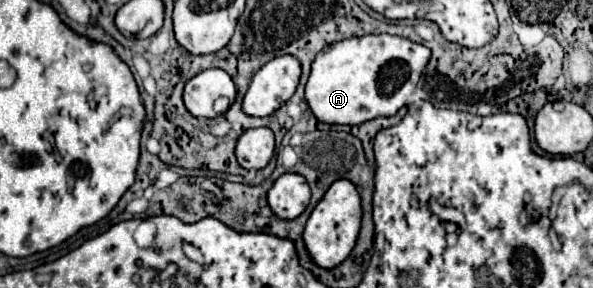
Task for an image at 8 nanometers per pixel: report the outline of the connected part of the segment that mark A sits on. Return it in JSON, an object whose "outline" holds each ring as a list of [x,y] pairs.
{"outline":[[[364,35],[328,45],[312,63],[306,101],[318,121],[360,125],[374,117],[396,115],[408,103],[432,51],[398,35]]]}

